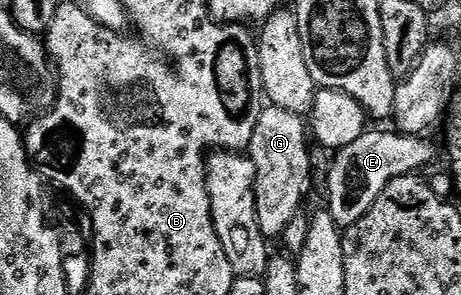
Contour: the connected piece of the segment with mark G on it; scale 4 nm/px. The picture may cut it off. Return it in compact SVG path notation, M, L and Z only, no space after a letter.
M265 106L256 118L256 128L252 143L246 149L247 154L256 166L256 208L258 209L258 225L266 237L283 236L284 230L296 216L301 214L300 206L304 203L304 194L308 191L308 182L312 179L312 155L308 152L310 131L303 115L295 115L281 107Z

